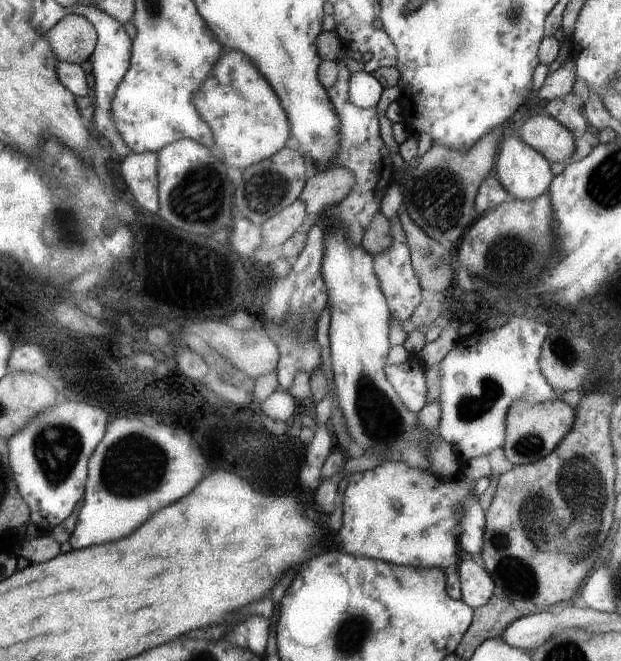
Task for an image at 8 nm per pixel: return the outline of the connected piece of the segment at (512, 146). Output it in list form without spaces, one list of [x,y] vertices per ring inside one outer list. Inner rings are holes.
[[[510,134],[508,138],[503,137],[502,142],[496,158],[496,177],[507,188],[508,193],[513,194],[515,199],[534,199],[550,190],[554,177],[546,156],[531,148],[516,134]]]

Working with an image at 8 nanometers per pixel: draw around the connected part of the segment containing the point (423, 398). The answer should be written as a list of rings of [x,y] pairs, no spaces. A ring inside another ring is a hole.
[[[416,352],[410,353],[403,364],[388,365],[386,376],[400,399],[412,413],[418,413],[429,400],[427,368]]]

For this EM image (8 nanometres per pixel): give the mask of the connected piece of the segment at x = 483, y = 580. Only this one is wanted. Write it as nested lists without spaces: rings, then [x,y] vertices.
[[[465,561],[460,566],[460,583],[462,584],[462,601],[473,610],[486,605],[494,595],[494,580],[482,564]]]

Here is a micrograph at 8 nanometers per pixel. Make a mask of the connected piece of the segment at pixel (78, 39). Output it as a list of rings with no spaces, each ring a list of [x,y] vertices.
[[[68,15],[59,19],[46,38],[58,60],[78,65],[90,60],[98,45],[98,32],[81,15]]]

